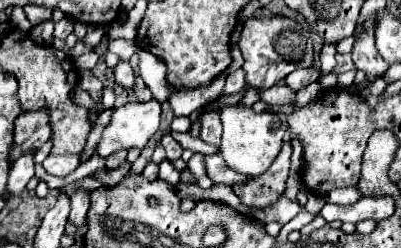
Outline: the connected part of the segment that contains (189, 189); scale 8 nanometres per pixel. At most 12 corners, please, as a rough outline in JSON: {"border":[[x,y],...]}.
{"border":[[213,184],[208,189],[198,185],[178,185],[182,197],[196,200],[223,201],[247,216],[243,205],[232,188]]}

